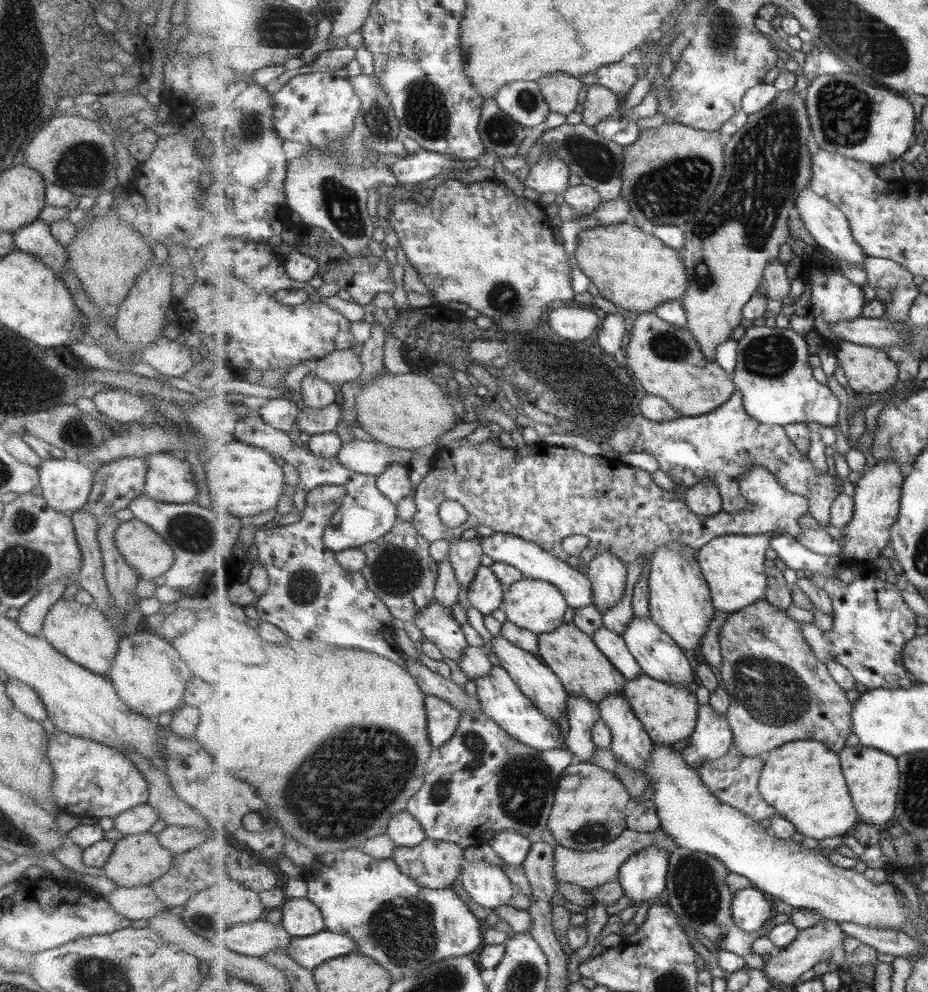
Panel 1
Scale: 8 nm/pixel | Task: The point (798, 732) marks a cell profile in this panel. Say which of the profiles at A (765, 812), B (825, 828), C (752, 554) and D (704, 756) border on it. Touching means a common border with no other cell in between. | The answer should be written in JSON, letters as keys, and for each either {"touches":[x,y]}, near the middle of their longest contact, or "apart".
{"A":{"touches":[748,755]},"B":{"touches":[806,739]},"C":{"touches":[746,606]},"D":{"touches":[730,728]}}

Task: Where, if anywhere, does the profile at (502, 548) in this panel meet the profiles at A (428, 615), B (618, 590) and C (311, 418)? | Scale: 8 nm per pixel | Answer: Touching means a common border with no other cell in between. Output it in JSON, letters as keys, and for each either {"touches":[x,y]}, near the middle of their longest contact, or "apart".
{"A":"apart","B":{"touches":[591,585]},"C":"apart"}

